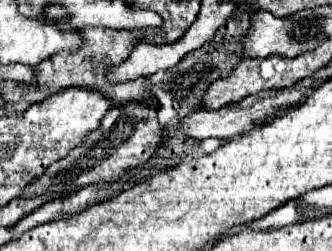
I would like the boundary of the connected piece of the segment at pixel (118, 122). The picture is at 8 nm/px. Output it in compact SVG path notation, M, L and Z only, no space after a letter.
M135 102L115 106L105 114L99 130L91 132L83 140L83 144L79 144L77 148L71 150L71 154L67 154L67 158L51 164L41 178L31 182L31 186L27 186L21 192L21 196L39 196L43 192L55 192L55 190L71 194L91 184L115 182L125 170L147 162L157 152L157 148L161 146L161 140L165 138L165 134L161 136L155 134L157 128L159 124L157 124L155 108L147 104L135 104Z

